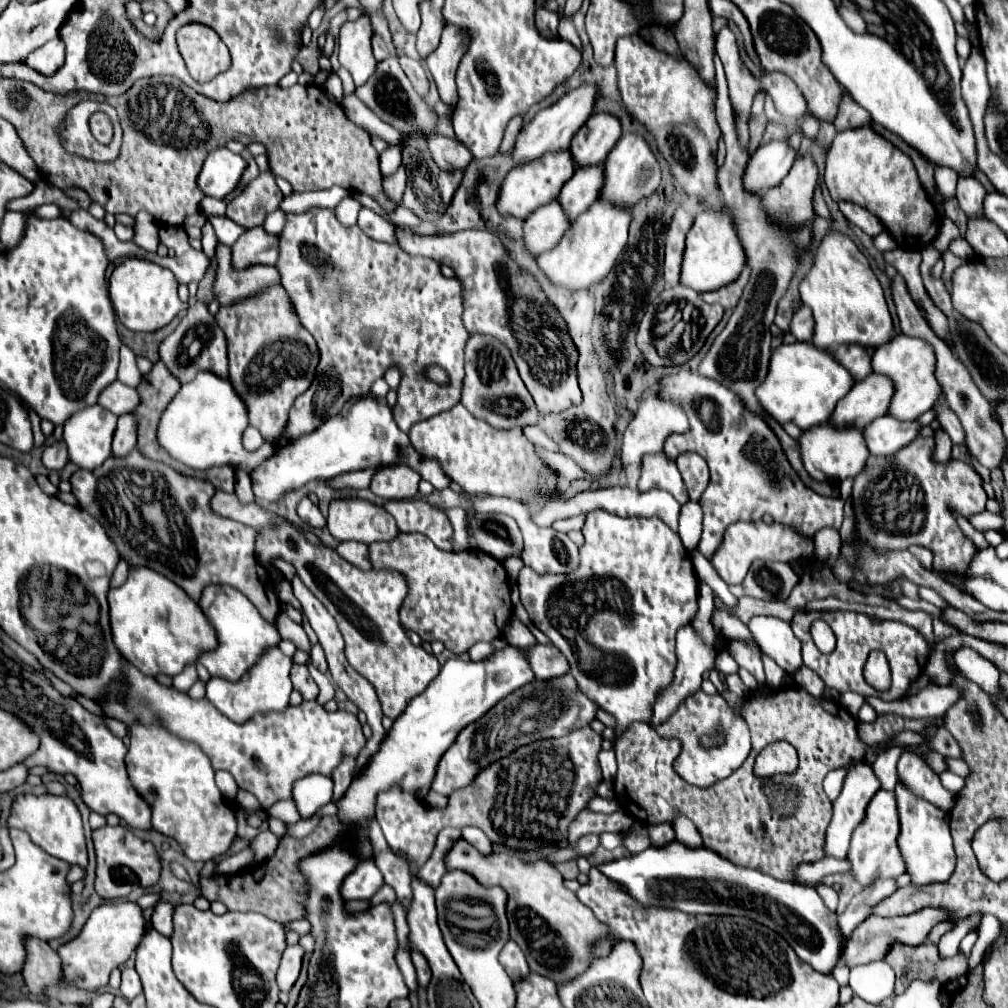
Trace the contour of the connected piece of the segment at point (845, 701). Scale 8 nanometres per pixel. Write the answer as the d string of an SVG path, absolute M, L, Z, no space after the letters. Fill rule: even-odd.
M846 692L840 697L841 706L854 717L857 717L858 711L861 706L865 703L865 698L859 694Z

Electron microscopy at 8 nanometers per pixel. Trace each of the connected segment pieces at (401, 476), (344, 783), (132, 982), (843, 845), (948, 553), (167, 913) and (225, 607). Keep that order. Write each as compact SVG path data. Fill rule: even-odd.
M401 464L395 468L383 468L371 480L371 492L381 498L407 500L417 494L419 480L421 480L419 472L411 470L409 466Z
M343 758L343 762L339 762L339 766L331 772L331 780L335 784L333 802L337 802L349 788L350 779L353 778L353 766L355 766L353 758Z
M133 968L123 970L123 982L121 982L119 992L127 1000L133 1000L137 994L141 994L141 980L139 980L139 976L137 976L137 972Z
M859 762L857 766L849 768L847 778L845 778L845 786L843 786L843 790L839 794L839 804L841 806L833 806L833 820L831 820L831 824L827 828L827 844L825 844L827 856L833 856L833 858L845 858L847 856L849 842L851 842L851 834L853 834L855 826L859 826L863 822L867 804L871 802L871 798L877 794L879 788L881 788L879 778L873 774L873 770L871 770L871 766L867 762ZM863 774L869 774L869 776L863 776Z
M917 438L893 456L871 456L867 460L867 466L855 478L853 486L857 532L863 542L879 550L907 550L913 544L925 546L935 556L935 572L951 572L963 578L977 546L963 536L949 508L959 510L963 516L983 512L987 494L981 486L981 476L969 464L959 460L935 464L933 450L933 438Z
M161 902L161 904L157 904L157 908L151 916L151 926L167 938L171 938L171 934L173 934L173 910L175 910L173 904Z
M207 586L203 590L199 606L203 608L205 616L213 622L217 636L219 636L219 646L213 652L203 654L199 660L211 676L219 676L231 682L237 682L263 654L265 648L279 644L281 636L273 624L263 620L257 612L257 608L241 594L239 590L233 590L231 586Z

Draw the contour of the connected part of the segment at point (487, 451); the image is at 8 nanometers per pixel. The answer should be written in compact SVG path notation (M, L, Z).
M461 404L415 424L409 432L409 438L419 454L435 458L439 466L443 466L443 472L447 472L449 478L463 486L463 490L471 496L505 496L529 504L535 492L561 492L559 486L547 486L555 474L535 452L535 446L525 438L521 428L497 430L471 416Z

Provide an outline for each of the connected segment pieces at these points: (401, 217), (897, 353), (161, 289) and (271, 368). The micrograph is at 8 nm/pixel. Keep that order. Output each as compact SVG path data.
M399 206L389 218L387 218L391 224L405 224L405 226L417 226L419 224L419 218L411 212L411 210L407 210L407 208L403 208L403 206Z
M897 334L891 342L879 346L873 354L873 372L885 374L895 382L895 394L891 400L889 414L901 420L915 420L923 412L931 410L933 404L943 398L943 390L935 378L935 350L921 338L907 338Z
M139 258L125 260L109 278L109 294L115 314L131 332L157 332L165 328L179 312L183 312L187 306L179 300L177 286L179 282L171 270Z
M279 284L269 286L269 290L263 290L253 298L245 298L241 302L221 306L215 318L227 336L229 380L233 382L235 390L239 392L239 396L245 400L249 408L249 424L255 426L267 442L277 442L287 424L289 408L293 406L295 398L301 396L307 390L307 386L311 386L313 382L319 364L317 342L313 336L307 336L307 330L301 326L295 308L289 300L289 294Z

